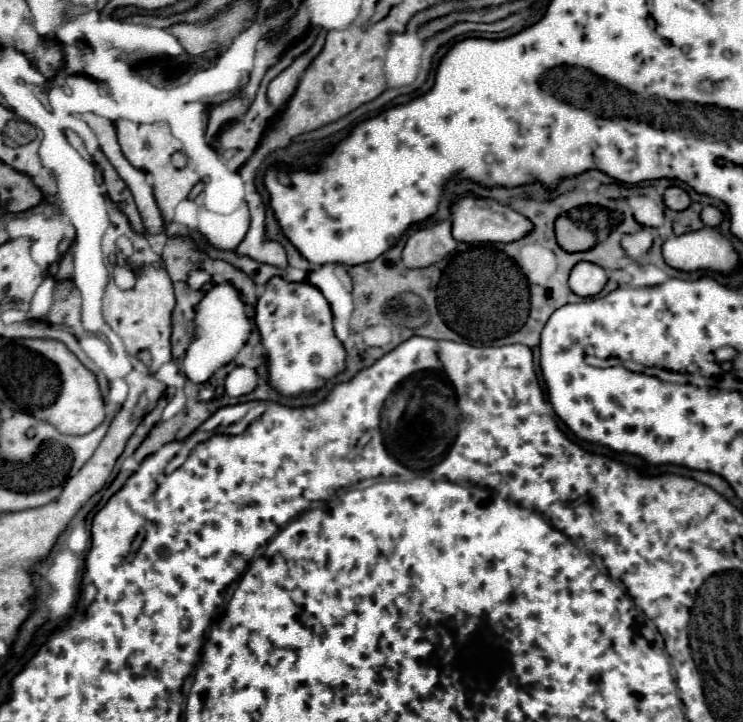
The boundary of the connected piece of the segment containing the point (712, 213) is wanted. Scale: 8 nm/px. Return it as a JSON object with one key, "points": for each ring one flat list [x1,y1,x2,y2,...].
{"points":[[705,207,701,211,701,219,707,227,719,227,721,221,723,221,723,213,717,207]]}

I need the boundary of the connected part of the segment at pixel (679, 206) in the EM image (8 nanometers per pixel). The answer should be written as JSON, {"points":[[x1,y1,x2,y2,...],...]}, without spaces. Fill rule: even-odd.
{"points":[[669,187,665,191,665,197,663,199,665,199,665,205,669,209,673,209,673,211,685,211,691,205,689,195,683,189,679,189,679,187]]}

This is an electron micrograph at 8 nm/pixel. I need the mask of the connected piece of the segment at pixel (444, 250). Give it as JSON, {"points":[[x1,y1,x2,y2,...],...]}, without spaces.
{"points":[[439,221,433,227,421,227,409,235,403,249,405,267,427,267,449,255,457,247,451,237,451,223]]}

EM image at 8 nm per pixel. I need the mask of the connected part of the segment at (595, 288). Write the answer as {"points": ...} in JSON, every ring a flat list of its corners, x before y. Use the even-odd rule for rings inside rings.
{"points":[[577,263,569,277,569,287,581,297,593,297,601,293,607,283,607,271,595,263]]}

